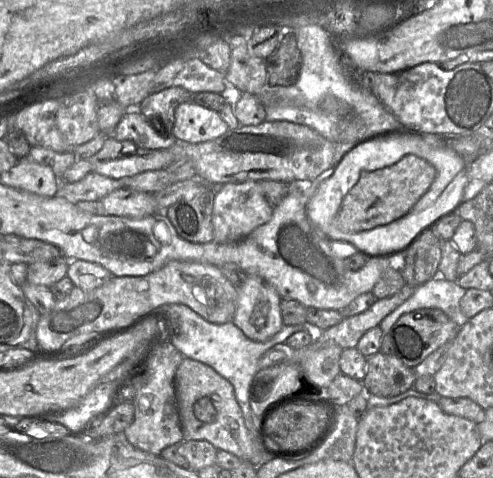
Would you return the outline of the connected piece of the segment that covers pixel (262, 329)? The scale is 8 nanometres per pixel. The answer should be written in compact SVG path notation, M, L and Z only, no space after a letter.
M247 275L245 281L236 286L237 304L232 322L251 340L264 342L276 334L282 327L280 302L277 290L257 275Z

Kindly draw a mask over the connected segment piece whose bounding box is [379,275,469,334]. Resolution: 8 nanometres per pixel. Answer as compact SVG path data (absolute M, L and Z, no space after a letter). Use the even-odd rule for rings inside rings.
M438 275L415 288L414 293L403 303L387 314L379 323L383 334L389 332L398 318L407 312L419 308L439 308L443 310L459 327L469 318L460 308L460 300L466 289L457 281L449 281Z

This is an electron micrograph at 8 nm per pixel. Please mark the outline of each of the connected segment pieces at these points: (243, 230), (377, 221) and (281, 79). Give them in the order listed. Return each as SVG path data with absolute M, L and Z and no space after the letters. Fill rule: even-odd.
M258 181L227 182L220 185L213 201L213 240L226 243L245 238L271 219L273 209L262 194Z
M414 154L406 155L390 166L362 172L358 181L343 196L334 225L344 232L357 232L387 224L408 213L430 188L435 176L435 167Z
M293 32L286 33L277 48L265 59L267 83L272 86L289 86L300 73L302 60Z

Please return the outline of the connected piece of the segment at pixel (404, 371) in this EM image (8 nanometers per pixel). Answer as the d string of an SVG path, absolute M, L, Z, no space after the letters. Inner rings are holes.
M380 351L366 359L366 374L362 380L365 393L394 397L413 388L416 375L395 355Z

